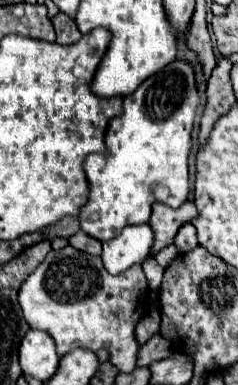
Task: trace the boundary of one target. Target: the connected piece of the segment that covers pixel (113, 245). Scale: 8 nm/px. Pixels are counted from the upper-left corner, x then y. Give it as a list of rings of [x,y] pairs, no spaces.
[[[148,225],[124,227],[118,237],[102,243],[102,263],[108,273],[118,275],[134,263],[142,263],[148,257],[152,243],[154,233]]]

